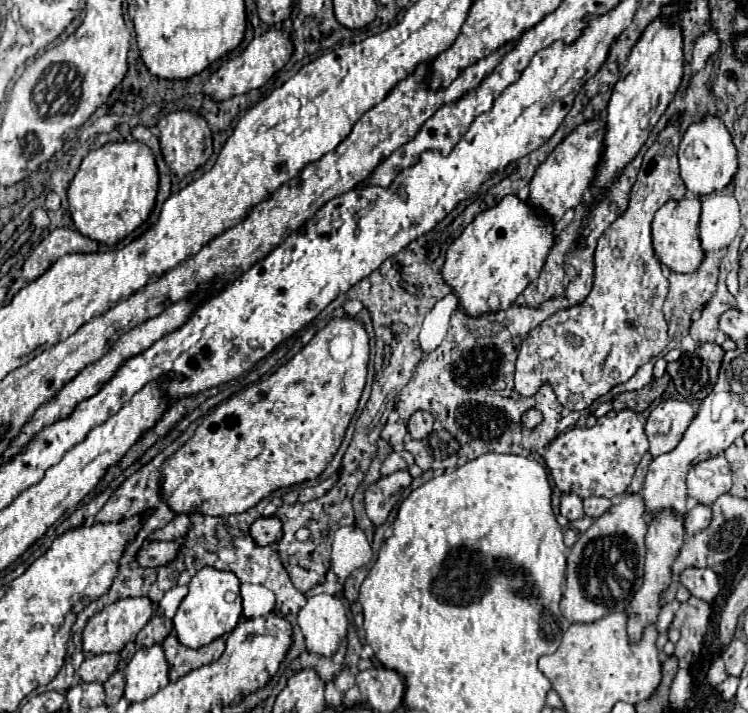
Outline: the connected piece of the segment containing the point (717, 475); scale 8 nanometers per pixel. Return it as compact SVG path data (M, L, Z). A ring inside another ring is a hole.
M720 453L706 461L700 461L688 471L688 497L696 499L702 505L712 505L718 495L728 493L732 487L730 465Z

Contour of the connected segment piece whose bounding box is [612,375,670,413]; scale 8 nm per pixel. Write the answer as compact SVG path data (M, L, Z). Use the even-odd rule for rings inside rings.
M664 375L662 379L652 379L652 383L648 383L646 387L638 389L638 391L628 391L628 393L620 393L612 405L614 411L622 411L622 409L632 409L636 413L642 413L644 409L648 409L656 399L662 397L666 385L670 381L670 375Z

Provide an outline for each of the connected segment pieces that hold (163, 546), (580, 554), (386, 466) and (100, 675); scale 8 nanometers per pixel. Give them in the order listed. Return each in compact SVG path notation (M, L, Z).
M152 541L148 547L140 551L140 565L162 567L170 563L180 549L182 549L182 541Z
M622 495L602 517L598 517L586 533L578 535L576 545L570 549L568 569L566 569L566 587L562 593L560 609L570 623L592 623L608 613L624 611L632 601L632 595L640 589L644 575L644 537L648 525L644 519L644 501L640 495Z
M404 449L404 451L392 451L386 461L382 463L382 475L392 475L400 469L410 469L414 465L414 457Z
M104 653L104 655L88 655L78 669L82 681L90 683L104 683L118 667L118 653Z

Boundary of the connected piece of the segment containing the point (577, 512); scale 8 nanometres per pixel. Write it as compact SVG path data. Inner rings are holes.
M562 495L562 503L560 503L560 513L568 519L568 521L576 521L584 517L584 509L582 509L582 499L578 495Z

